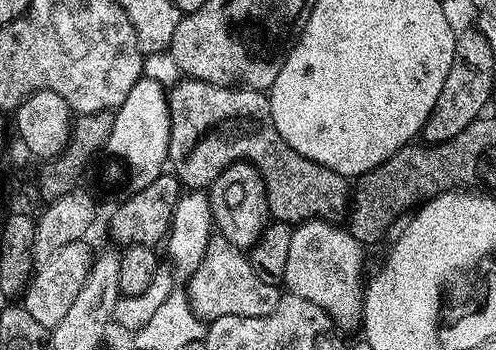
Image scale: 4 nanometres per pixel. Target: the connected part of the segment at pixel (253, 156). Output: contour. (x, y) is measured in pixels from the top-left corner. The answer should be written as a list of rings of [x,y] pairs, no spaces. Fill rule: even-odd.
[[[189,77],[173,84],[168,163],[179,184],[186,189],[209,189],[233,163],[251,163],[264,181],[271,220],[297,225],[310,219],[338,221],[342,214],[343,218],[352,199],[351,180],[300,157],[280,137],[270,116],[270,100],[263,92],[226,86],[230,85]]]

